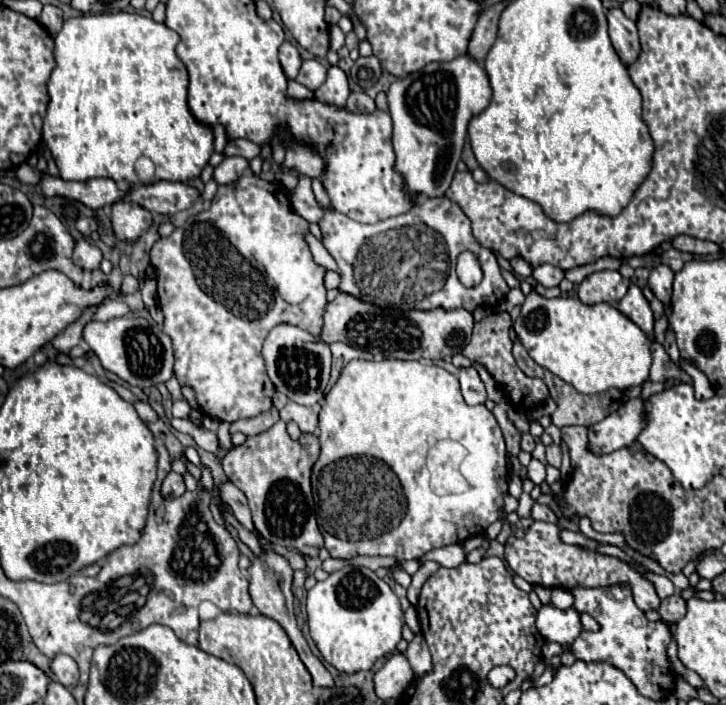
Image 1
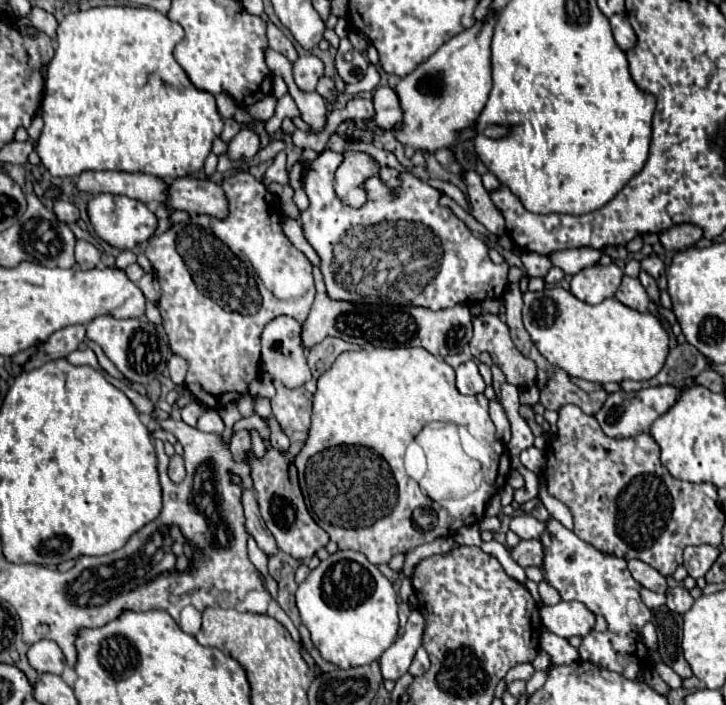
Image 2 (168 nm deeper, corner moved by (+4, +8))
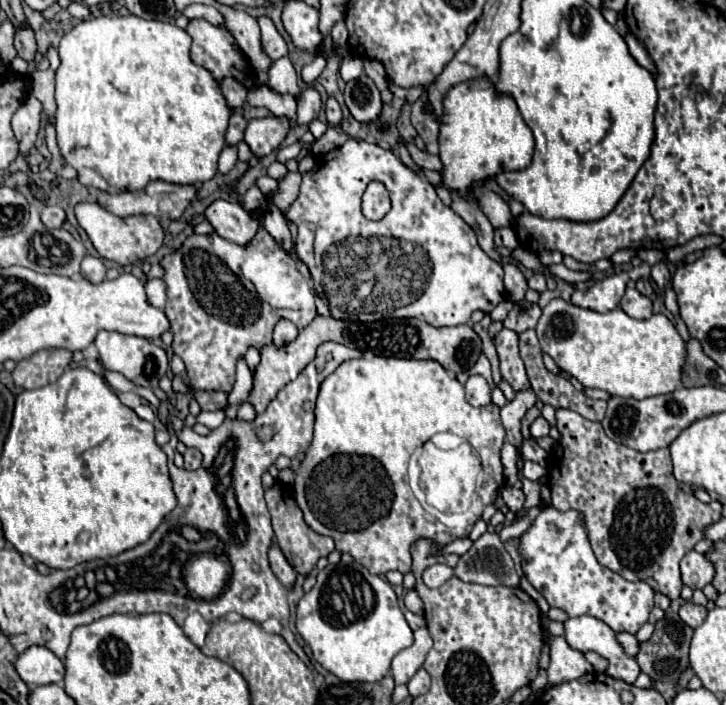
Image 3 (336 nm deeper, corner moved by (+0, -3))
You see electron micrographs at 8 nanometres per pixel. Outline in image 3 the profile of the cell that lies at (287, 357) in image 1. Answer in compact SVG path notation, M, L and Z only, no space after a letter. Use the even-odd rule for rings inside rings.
M282 319L282 321L276 323L276 327L274 327L274 345L276 345L276 347L288 345L288 343L294 341L296 337L298 337L298 329L296 329L296 325L294 325L292 321Z

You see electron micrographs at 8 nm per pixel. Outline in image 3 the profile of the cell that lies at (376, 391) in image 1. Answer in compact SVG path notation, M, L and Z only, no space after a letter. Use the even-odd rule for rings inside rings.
M364 351L361 358L344 361L320 385L316 401L314 441L310 443L304 461L296 471L296 501L304 513L304 521L316 533L332 537L338 551L350 553L356 563L364 565L374 575L384 575L390 569L408 573L412 567L410 547L416 541L430 539L438 545L444 545L455 539L468 537L486 505L494 503L498 489L506 485L500 463L504 437L506 431L500 421L500 409L494 403L474 409L464 399L464 387L456 377L450 377L440 363L432 359L418 361L384 357ZM428 441L432 441L440 449L456 449L462 443L468 443L472 447L472 455L480 461L482 471L476 477L472 505L466 511L442 513L436 507L428 505L426 493L420 487L420 455L424 443Z

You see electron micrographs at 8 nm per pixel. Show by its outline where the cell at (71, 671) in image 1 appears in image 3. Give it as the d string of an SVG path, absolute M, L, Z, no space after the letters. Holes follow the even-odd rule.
M28 647L28 651L20 653L16 659L16 671L30 687L48 683L62 685L66 673L64 663L46 647Z

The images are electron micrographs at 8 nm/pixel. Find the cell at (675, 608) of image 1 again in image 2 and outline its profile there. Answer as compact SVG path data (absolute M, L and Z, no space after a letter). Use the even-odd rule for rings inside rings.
M676 586L676 588L666 592L666 606L672 612L684 614L684 612L688 612L692 608L692 604L694 604L694 598L690 596L690 592L684 586Z

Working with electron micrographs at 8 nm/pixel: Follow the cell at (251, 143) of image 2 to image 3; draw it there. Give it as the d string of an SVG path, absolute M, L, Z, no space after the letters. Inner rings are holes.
M280 117L252 119L246 127L244 141L248 143L254 157L262 159L270 155L282 143L288 131L290 131L290 125L286 119L280 119Z

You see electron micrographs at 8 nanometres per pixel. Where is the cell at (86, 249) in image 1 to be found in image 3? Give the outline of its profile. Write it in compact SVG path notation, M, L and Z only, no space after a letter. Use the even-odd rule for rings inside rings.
M86 255L82 259L82 277L84 279L88 279L90 283L100 283L100 281L104 281L104 275L106 275L106 265L102 263L102 259L92 257L92 255Z

